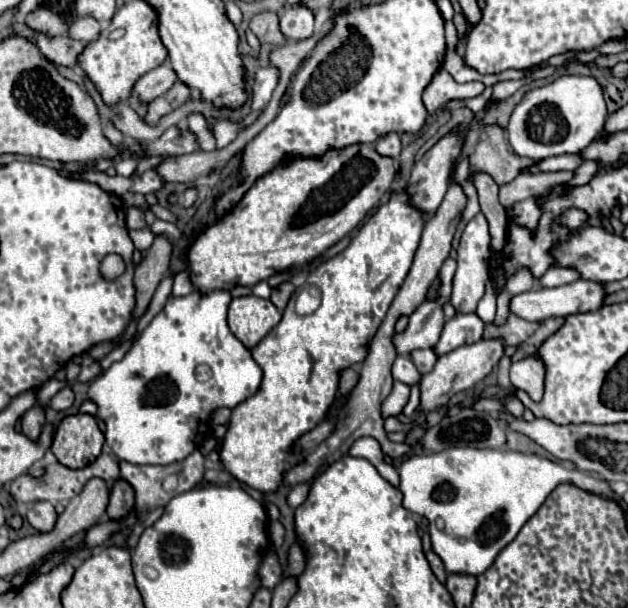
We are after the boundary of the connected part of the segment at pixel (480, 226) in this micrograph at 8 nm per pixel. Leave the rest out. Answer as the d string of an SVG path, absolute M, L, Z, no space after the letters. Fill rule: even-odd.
M477 213L463 229L461 241L457 247L457 273L453 279L453 295L451 305L457 309L457 313L473 313L477 309L479 299L485 295L485 285L491 273L491 265L487 255L491 253L491 235L489 235L489 223L483 213Z

